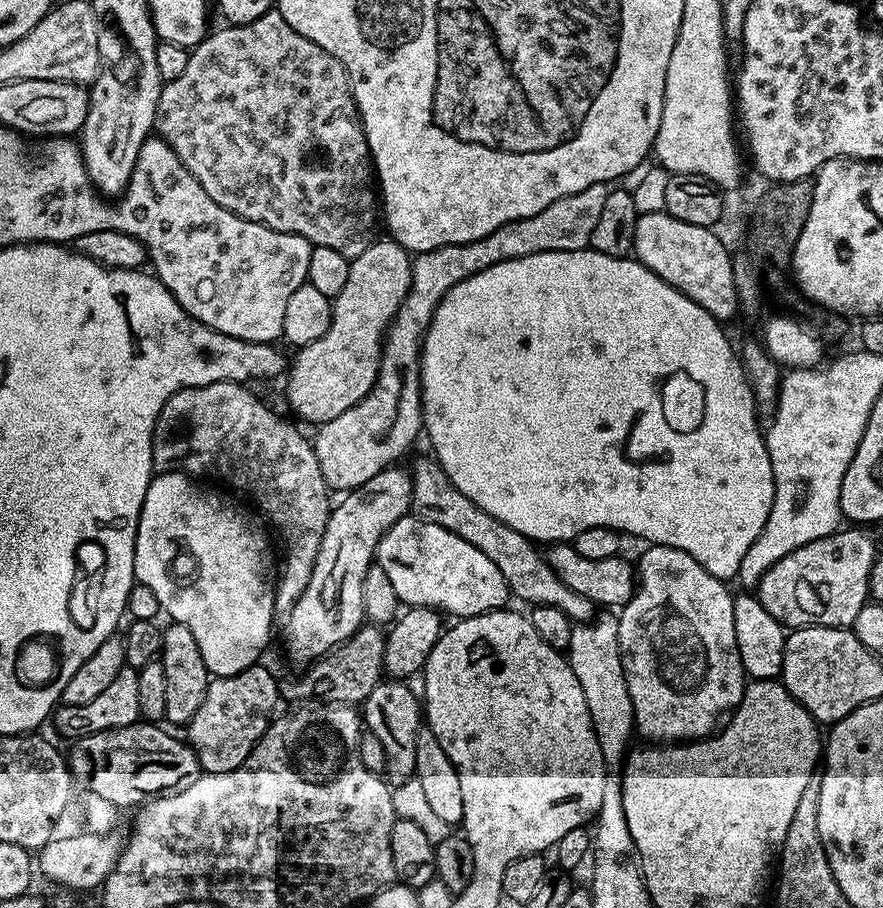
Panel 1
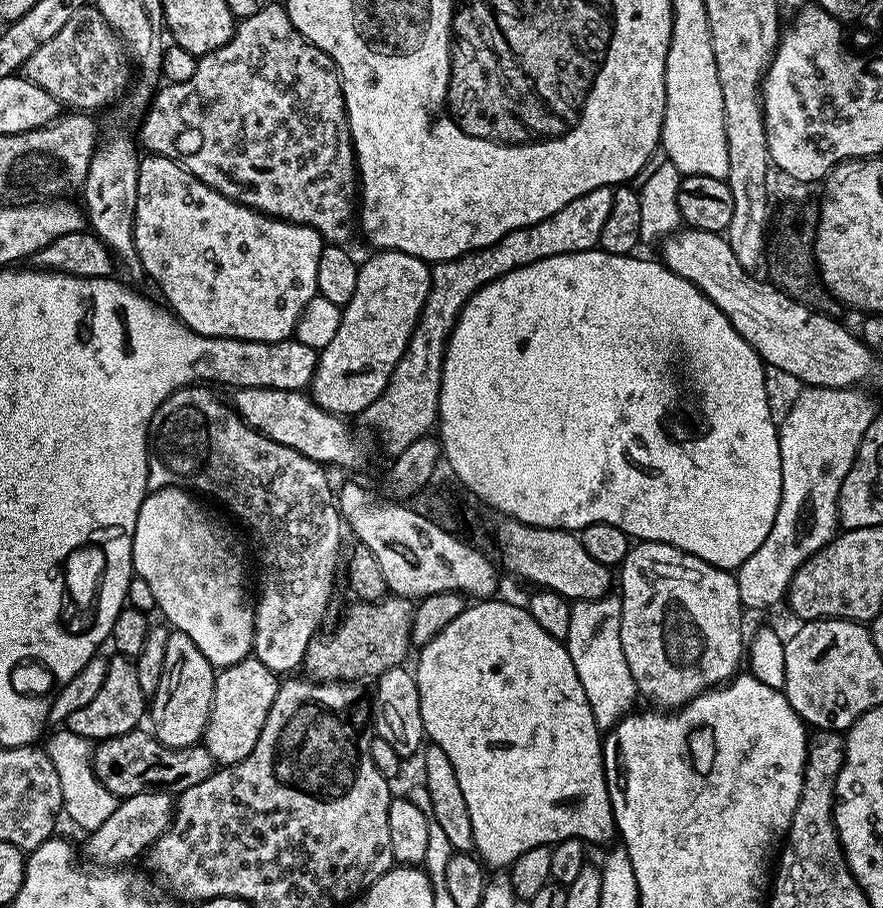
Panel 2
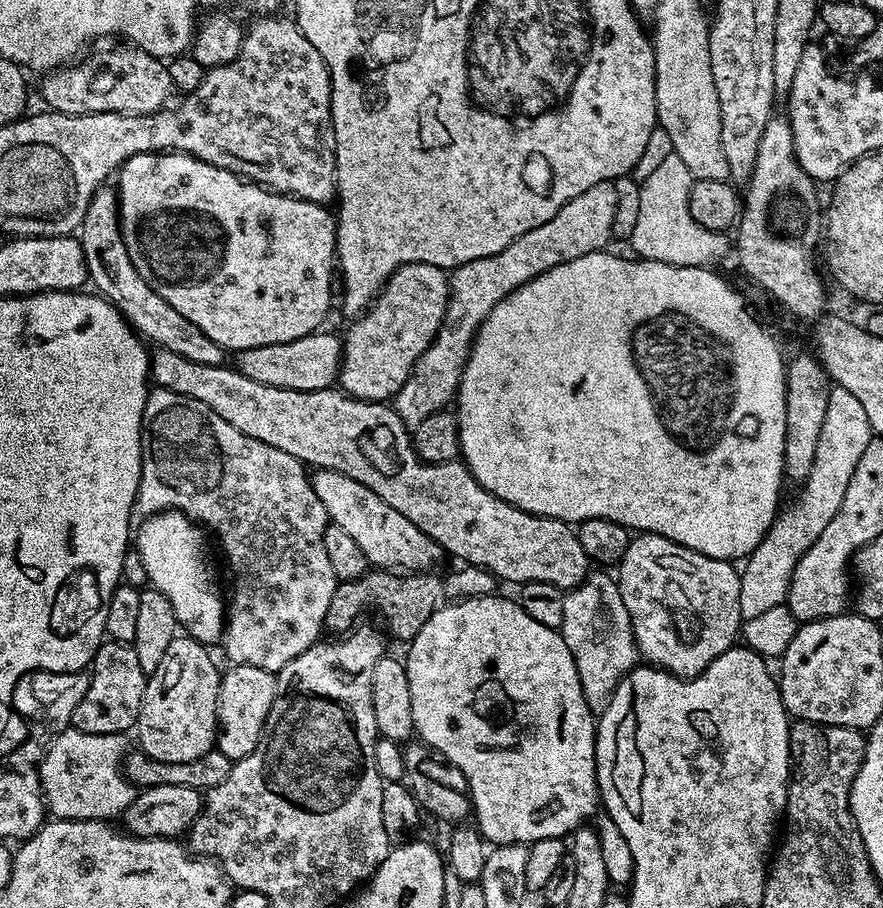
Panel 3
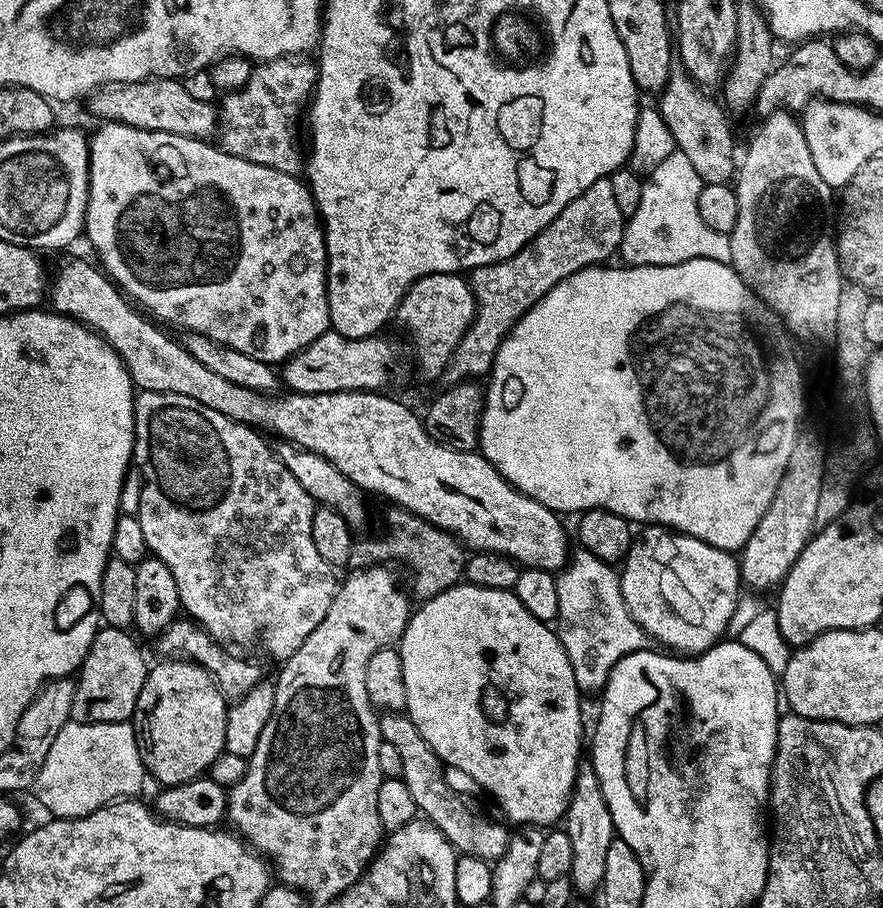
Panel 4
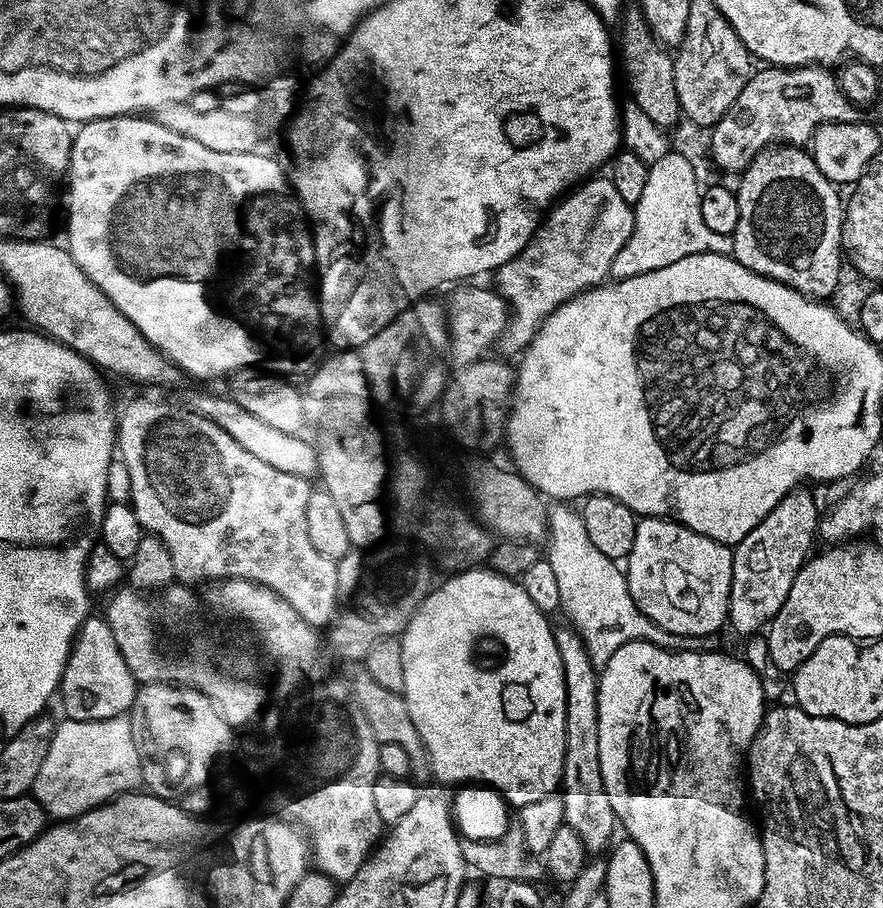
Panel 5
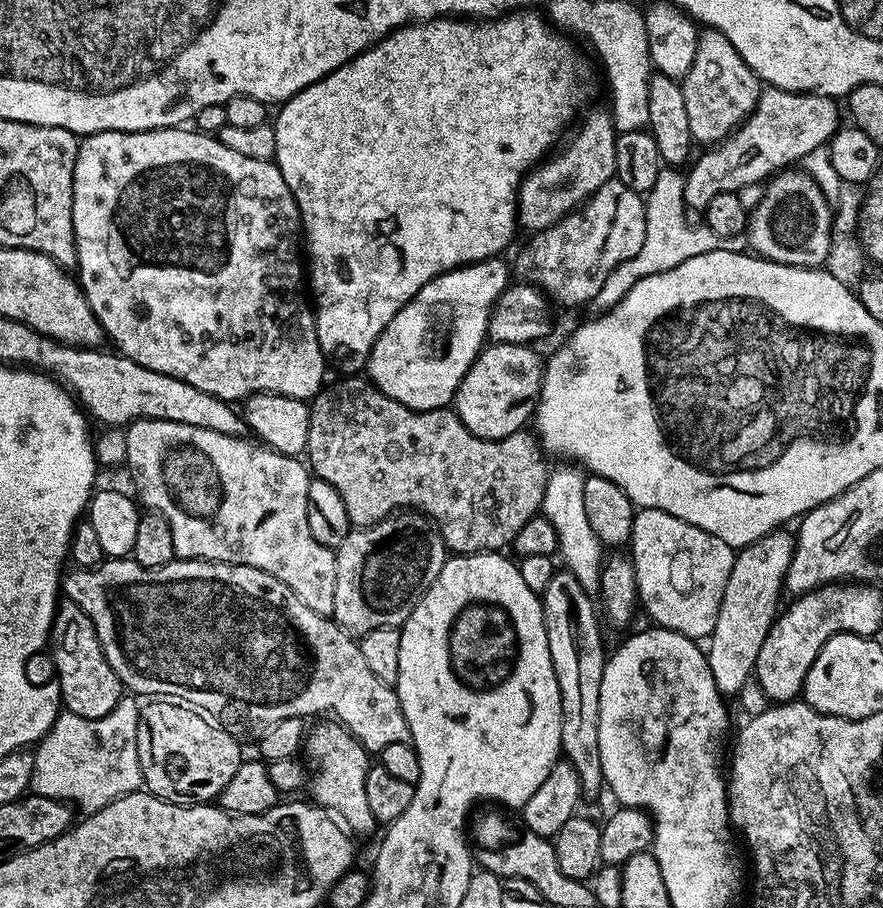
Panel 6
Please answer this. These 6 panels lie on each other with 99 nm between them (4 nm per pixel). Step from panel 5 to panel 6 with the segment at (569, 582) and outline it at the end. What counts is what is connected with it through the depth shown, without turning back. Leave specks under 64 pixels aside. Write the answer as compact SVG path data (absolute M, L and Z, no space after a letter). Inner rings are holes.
M553 467L548 473L546 494L542 498L540 512L558 530L559 559L564 559L563 567L578 578L578 582L589 594L595 593L600 587L600 565L602 563L602 545L594 534L589 520L586 518L586 505L582 503L582 486L585 473L579 467Z

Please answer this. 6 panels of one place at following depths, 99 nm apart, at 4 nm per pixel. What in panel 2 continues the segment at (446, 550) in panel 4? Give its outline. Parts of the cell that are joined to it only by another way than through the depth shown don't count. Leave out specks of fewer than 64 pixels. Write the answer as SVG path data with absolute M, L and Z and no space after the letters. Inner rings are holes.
M391 594L374 602L352 602L344 612L344 617L333 626L332 632L321 631L313 636L310 646L306 646L306 654L302 665L303 671L317 682L364 682L364 679L375 678L386 670L401 667L408 656L408 648L412 643L412 619L416 604L407 596Z

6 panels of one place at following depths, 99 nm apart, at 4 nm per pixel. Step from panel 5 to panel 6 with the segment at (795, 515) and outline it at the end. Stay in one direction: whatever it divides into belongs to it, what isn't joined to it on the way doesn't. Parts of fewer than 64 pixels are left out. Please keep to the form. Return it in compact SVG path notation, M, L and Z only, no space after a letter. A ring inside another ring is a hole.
M788 530L766 534L736 552L736 561L722 594L718 622L714 622L712 635L706 640L710 674L721 696L725 698L731 698L735 692L742 691L744 683L753 679L758 650L762 650L762 642L766 642L766 634L770 634L770 626L776 621L781 607L780 592L785 591L784 579L790 570L796 549L795 535L791 531L784 531Z

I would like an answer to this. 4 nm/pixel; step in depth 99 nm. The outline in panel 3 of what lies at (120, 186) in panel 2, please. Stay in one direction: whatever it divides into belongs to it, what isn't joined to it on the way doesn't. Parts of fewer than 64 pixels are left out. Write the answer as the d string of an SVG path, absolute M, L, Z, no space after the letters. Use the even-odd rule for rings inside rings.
M108 187L96 189L78 229L91 287L123 314L133 332L145 341L153 340L156 348L170 350L190 362L202 362L202 366L223 365L225 348L218 346L214 338L206 338L190 318L178 314L178 310L174 310L174 306L170 306L170 302L166 302L166 298L162 298L162 294L153 290L146 278L140 276L129 241L128 244L124 241L124 232L120 229L120 200L115 190Z

